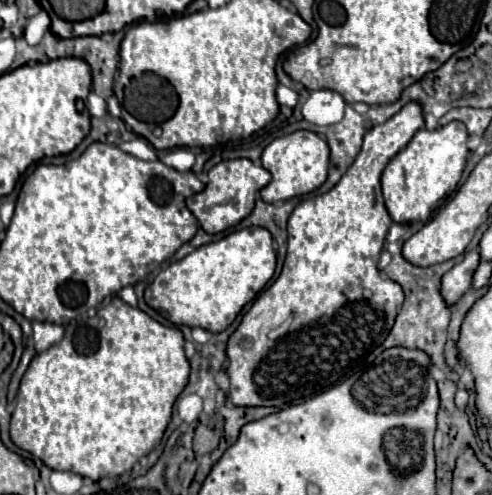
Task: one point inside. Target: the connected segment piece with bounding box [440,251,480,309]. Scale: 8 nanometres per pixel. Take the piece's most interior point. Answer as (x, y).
(456, 282)

